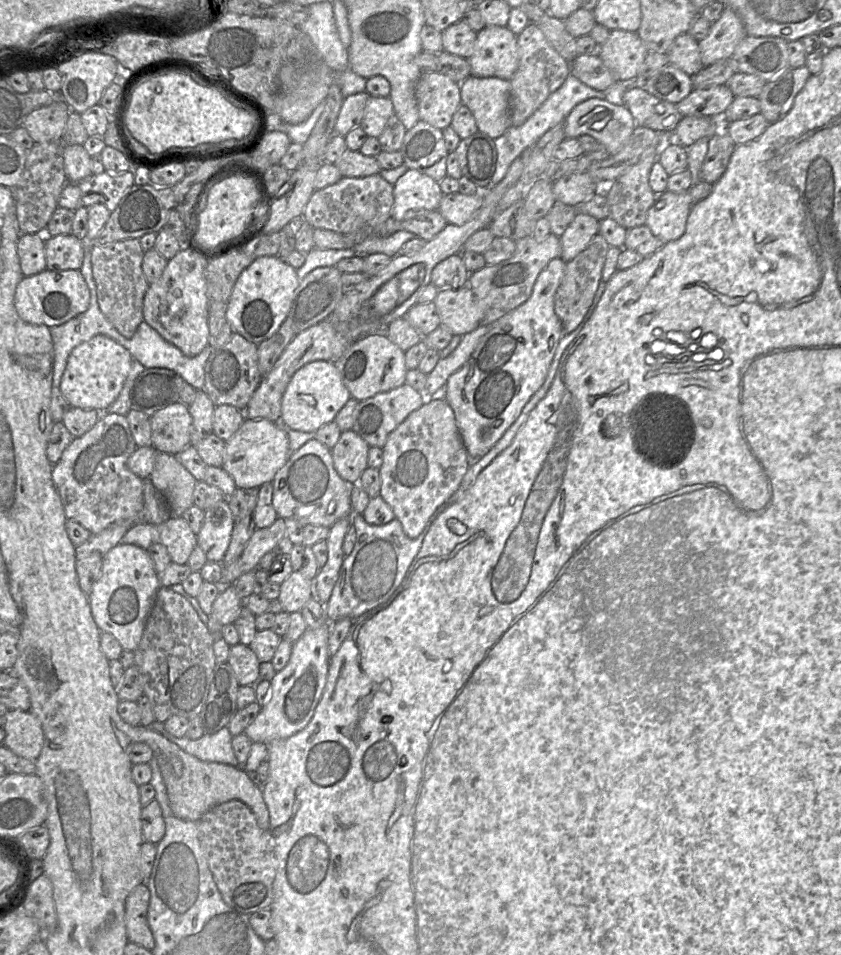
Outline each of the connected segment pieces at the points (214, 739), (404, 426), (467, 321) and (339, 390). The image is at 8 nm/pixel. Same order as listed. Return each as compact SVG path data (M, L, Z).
M155 722L149 726L163 735L169 741L178 745L182 750L206 762L217 762L240 767L232 748L234 737L228 727L223 727L214 734L204 734L198 739L188 737L175 737L169 734L162 722Z
M443 392L427 397L420 408L389 434L383 447L383 463L380 467L380 495L392 508L395 518L401 522L404 533L410 539L416 539L422 533L434 511L457 491L471 462L454 411L443 397Z
M468 285L459 288L439 289L433 302L441 319L440 326L447 328L453 335L463 336L482 324L484 317L482 301Z
M323 360L307 363L294 373L286 387L280 423L287 429L315 433L321 426L334 421L350 398L335 363Z

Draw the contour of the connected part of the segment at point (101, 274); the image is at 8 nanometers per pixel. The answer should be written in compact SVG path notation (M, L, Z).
M125 239L90 248L92 275L96 283L99 308L121 335L130 338L144 321L143 302L149 286L142 271L145 252L139 239Z

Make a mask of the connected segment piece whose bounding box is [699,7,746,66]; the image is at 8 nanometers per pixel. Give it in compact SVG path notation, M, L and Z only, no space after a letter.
M730 7L711 24L708 35L699 41L704 66L730 58L738 43L746 36L741 18Z

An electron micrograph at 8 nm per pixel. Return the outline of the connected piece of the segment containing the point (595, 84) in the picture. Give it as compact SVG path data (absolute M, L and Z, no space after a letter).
M579 54L570 62L570 71L581 82L600 91L617 81L597 54Z

